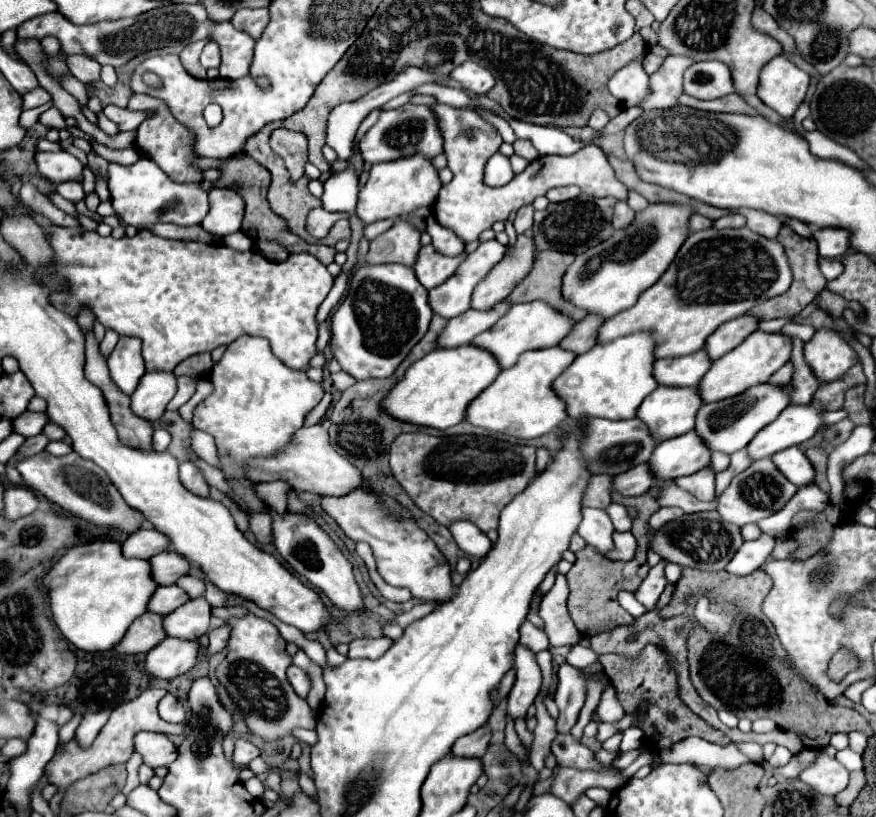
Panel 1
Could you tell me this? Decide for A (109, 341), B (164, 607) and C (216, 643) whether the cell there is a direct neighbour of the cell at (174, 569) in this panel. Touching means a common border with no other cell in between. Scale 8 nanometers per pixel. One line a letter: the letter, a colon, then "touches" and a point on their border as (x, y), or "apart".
A: apart
B: touches (166, 585)
C: apart

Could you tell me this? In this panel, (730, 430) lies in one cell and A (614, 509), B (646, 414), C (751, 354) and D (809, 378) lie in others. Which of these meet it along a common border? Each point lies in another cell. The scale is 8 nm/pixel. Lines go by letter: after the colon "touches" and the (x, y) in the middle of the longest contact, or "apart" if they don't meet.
A: apart
B: touches (696, 416)
C: touches (736, 395)
D: touches (790, 392)

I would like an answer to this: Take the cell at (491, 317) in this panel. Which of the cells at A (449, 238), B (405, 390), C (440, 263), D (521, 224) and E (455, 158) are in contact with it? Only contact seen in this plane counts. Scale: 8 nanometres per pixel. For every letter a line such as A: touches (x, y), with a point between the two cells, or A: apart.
A: apart
B: touches (455, 347)
C: apart
D: apart
E: apart

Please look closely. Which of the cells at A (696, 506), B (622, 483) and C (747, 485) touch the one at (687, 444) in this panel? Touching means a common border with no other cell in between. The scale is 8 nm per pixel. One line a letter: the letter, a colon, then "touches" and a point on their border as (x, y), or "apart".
A: touches (666, 480)
B: touches (652, 472)
C: apart

